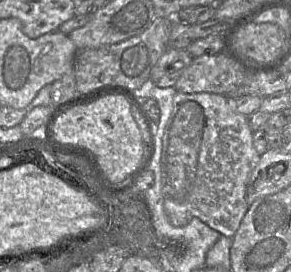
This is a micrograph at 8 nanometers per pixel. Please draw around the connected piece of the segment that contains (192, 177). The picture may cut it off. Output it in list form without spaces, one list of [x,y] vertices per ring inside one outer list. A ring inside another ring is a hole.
[[[177,92],[174,96],[172,113],[163,135],[161,158],[164,209],[173,226],[185,226],[197,217],[221,235],[234,237],[249,209],[247,184],[261,157],[253,145],[254,133],[248,117],[235,111],[234,99],[225,95]]]

